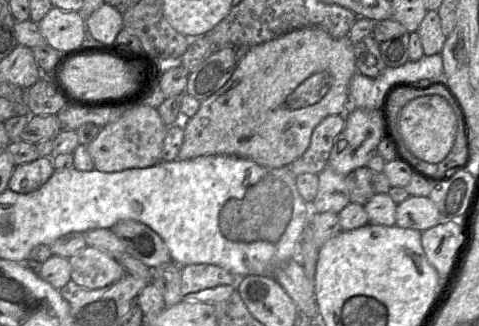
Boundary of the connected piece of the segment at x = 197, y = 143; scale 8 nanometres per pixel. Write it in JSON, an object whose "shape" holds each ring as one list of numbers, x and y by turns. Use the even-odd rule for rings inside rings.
{"shape":[[305,27,288,32,273,40,250,47,228,82,216,93,201,102,199,110,190,119,183,119,184,142,177,159,191,160,201,156,228,155,251,160,269,168,285,167,299,158,308,148,314,128,327,116,344,115,349,106,349,85,356,70,354,46,349,37,335,38,320,27]]}

